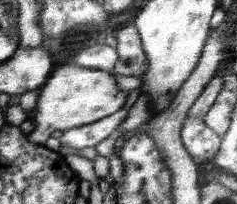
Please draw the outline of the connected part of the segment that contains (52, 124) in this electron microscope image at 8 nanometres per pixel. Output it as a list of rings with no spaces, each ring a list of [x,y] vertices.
[[[70,63],[55,71],[43,89],[39,107],[33,116],[36,128],[30,133],[32,143],[45,144],[54,131],[68,131],[70,128],[96,123],[125,109],[130,93],[121,91],[118,78],[112,72],[102,69],[81,67]]]

